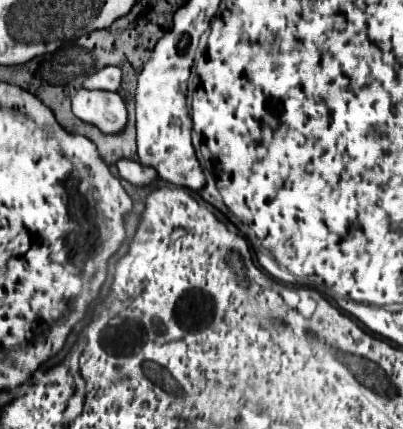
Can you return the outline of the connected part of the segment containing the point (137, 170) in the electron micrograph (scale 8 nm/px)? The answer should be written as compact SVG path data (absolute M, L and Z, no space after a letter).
M120 159L118 163L118 173L122 179L126 179L128 183L136 185L136 187L144 187L144 185L150 185L152 181L158 179L158 173L150 167L144 167L142 163L138 161L132 161L132 159Z

